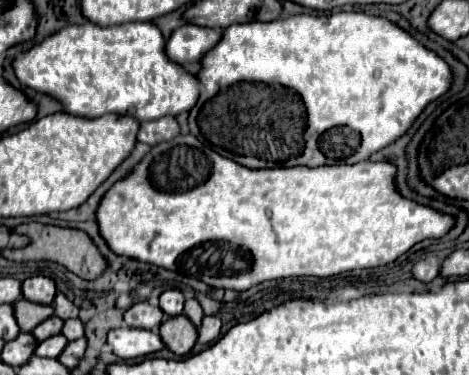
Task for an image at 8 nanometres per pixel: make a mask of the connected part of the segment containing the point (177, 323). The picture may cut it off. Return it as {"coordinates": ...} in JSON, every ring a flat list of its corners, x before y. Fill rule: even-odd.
{"coordinates":[[173,316,173,318,165,318,161,322,159,328,159,336,165,342,165,346,177,354,177,356,185,356,193,344,197,342,197,328,189,322,189,318,181,316]]}

